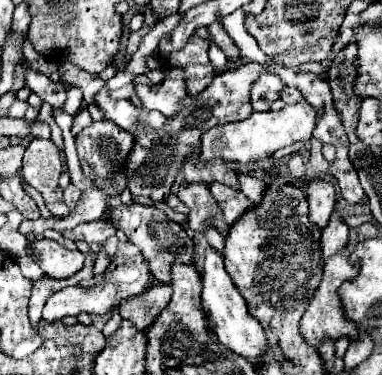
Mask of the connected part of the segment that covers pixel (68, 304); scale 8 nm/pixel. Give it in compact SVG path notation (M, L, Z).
M130 241L128 243L118 243L118 251L116 255L112 257L112 263L108 267L108 273L106 273L106 279L104 283L98 283L94 287L66 287L58 293L54 293L46 305L44 305L44 315L42 319L52 323L52 321L58 321L66 315L80 315L80 313L106 313L110 311L114 305L118 305L122 299L126 297L134 297L138 293L142 293L142 289L146 289L150 285L152 277L150 277L150 271L146 267L146 261L142 257L142 253L138 251L138 247L134 247Z

